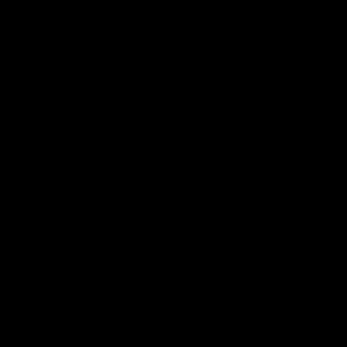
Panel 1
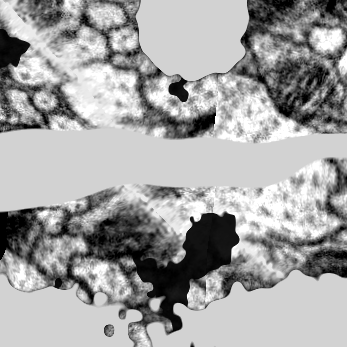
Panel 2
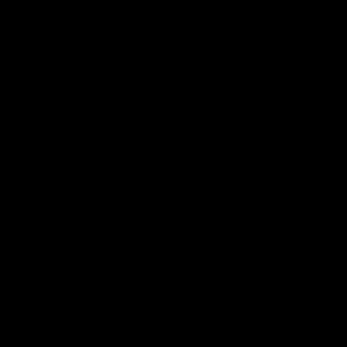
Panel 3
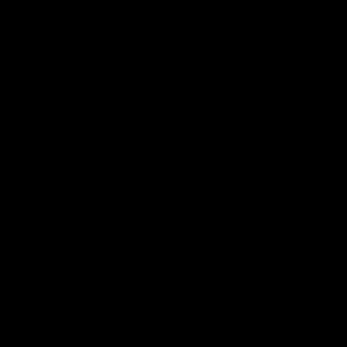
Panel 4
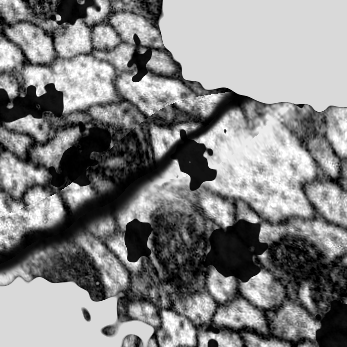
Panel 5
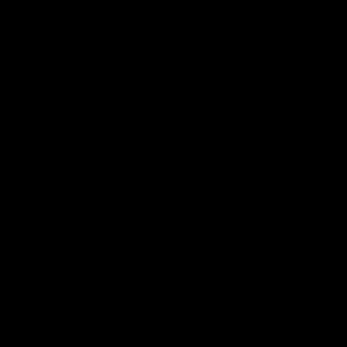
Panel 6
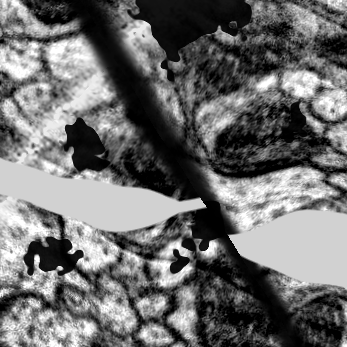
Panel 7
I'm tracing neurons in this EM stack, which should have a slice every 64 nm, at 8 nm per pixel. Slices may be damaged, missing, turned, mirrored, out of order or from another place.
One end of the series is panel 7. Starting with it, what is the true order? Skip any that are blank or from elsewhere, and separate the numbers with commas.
7, 2, 5

